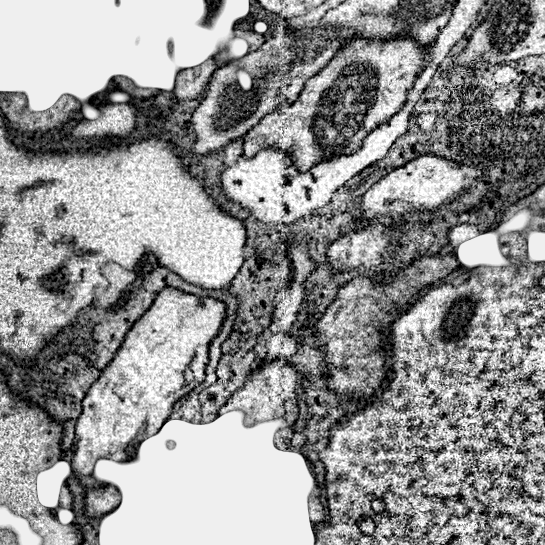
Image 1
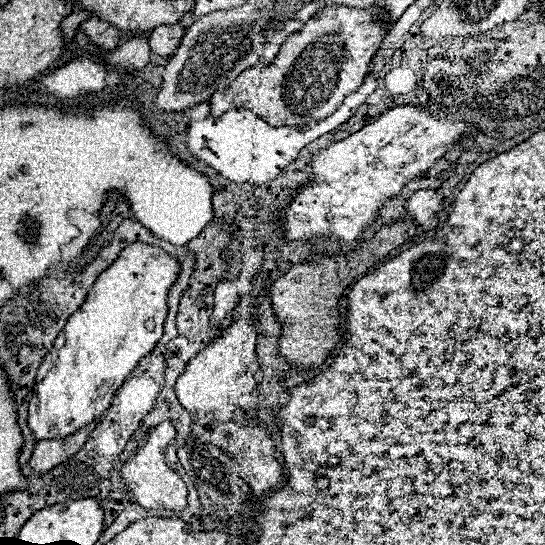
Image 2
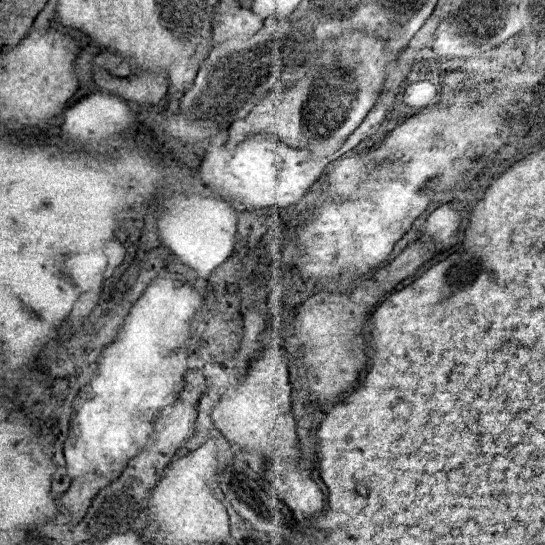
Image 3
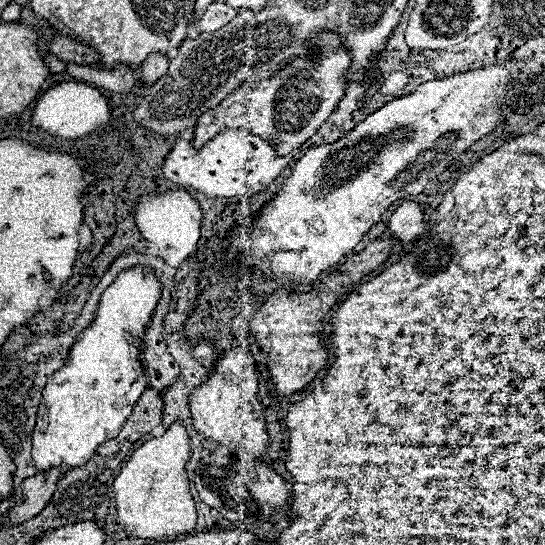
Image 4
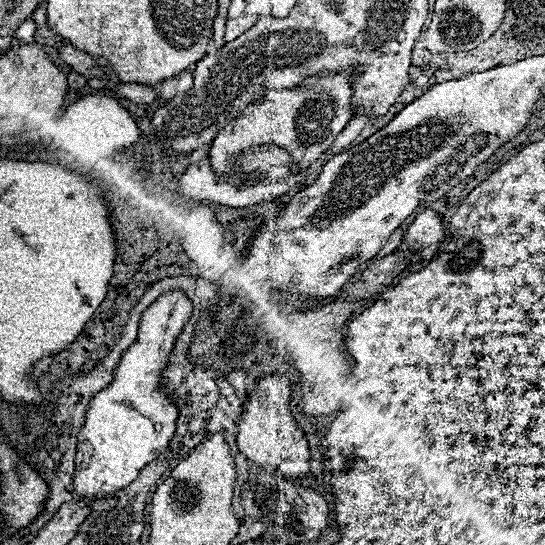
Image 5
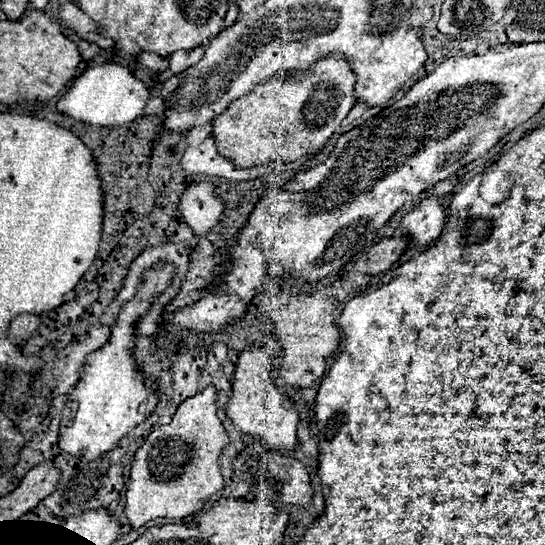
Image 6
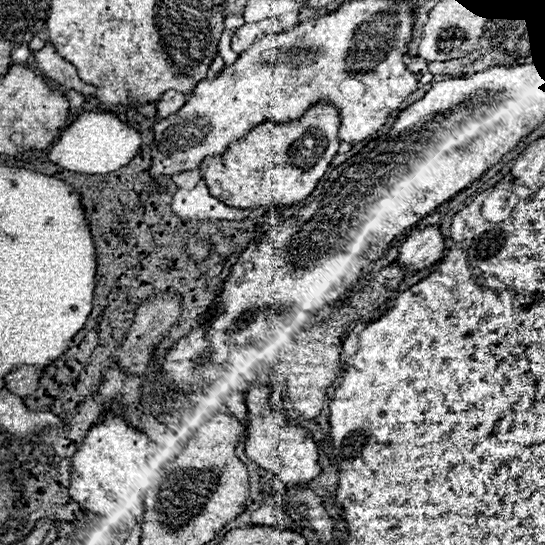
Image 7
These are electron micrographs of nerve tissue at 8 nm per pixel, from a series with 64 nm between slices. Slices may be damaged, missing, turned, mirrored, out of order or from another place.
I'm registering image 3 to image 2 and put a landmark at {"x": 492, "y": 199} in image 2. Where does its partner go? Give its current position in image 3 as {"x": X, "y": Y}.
{"x": 517, "y": 209}

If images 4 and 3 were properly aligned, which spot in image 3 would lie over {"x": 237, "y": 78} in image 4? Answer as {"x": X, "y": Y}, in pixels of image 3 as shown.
{"x": 265, "y": 90}

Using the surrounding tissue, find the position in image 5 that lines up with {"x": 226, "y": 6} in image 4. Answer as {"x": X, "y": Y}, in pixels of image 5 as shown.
{"x": 246, "y": 14}

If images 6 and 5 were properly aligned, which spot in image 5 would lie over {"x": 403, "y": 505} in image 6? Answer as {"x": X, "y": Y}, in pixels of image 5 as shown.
{"x": 423, "y": 535}

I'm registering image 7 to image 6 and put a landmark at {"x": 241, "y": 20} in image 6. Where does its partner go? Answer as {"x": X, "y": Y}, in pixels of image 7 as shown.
{"x": 228, "y": 58}

